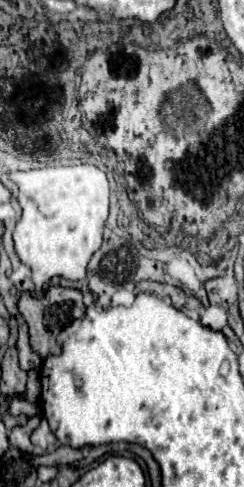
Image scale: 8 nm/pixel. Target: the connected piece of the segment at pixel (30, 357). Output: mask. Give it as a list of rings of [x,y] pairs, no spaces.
[[[18,321],[18,341],[16,341],[16,347],[18,347],[20,369],[28,371],[32,367],[38,369],[42,365],[42,359],[32,351],[32,347],[28,343],[28,329],[26,329],[26,323],[24,321]]]

